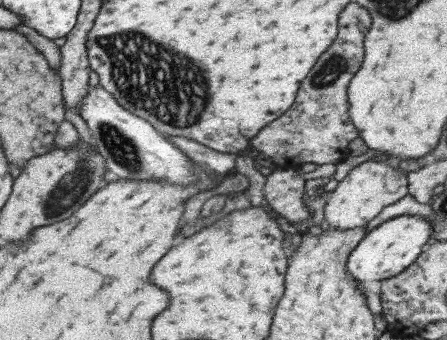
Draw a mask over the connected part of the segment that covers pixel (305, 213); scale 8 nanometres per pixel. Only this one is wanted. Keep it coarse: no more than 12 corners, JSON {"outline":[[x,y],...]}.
{"outline":[[277,168],[264,197],[277,216],[306,225],[306,180]]}

